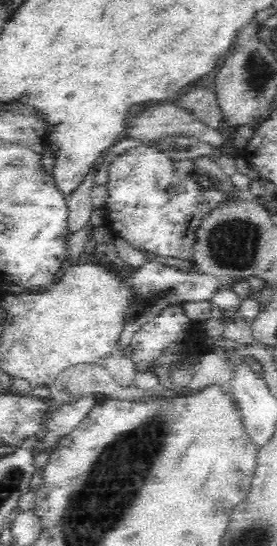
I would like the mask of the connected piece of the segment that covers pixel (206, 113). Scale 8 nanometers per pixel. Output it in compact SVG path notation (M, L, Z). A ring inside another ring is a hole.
M213 87L193 88L170 101L179 108L188 110L192 118L211 128L218 129L223 126L223 117Z

